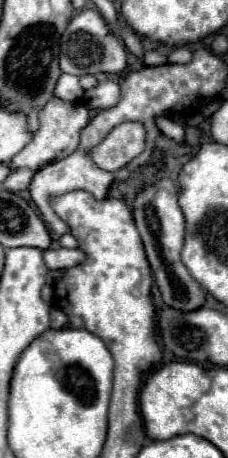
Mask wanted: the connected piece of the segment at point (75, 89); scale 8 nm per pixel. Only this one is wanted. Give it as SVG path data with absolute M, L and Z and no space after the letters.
M61 75L55 87L55 97L63 99L63 101L79 101L83 99L83 89L79 85L79 77L75 75Z

